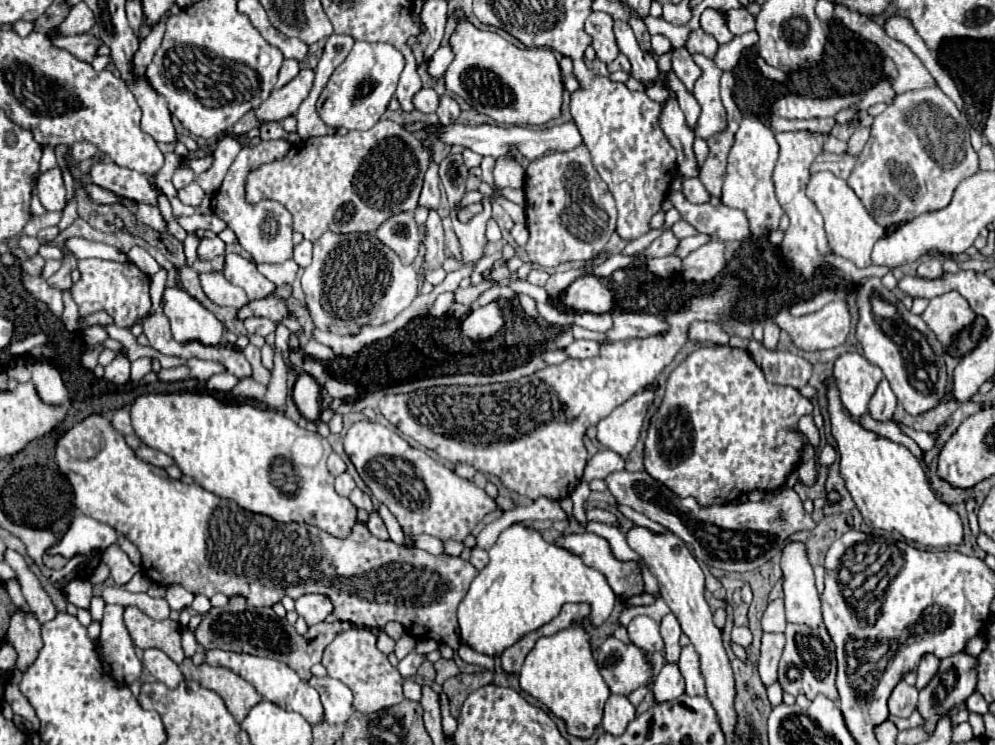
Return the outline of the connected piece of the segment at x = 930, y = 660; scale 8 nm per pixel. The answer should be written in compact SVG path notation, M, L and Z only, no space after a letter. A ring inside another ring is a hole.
M934 655L922 657L920 667L918 667L918 681L916 681L916 687L918 687L918 689L922 689L922 687L928 685L928 681L936 675L938 665L940 665L940 659L938 659L938 657L934 657Z

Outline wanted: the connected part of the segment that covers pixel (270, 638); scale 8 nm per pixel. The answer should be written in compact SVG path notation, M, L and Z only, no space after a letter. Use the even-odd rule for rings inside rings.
M230 597L226 607L212 607L204 615L202 623L196 629L196 641L204 649L220 647L226 651L240 651L240 653L250 653L250 655L282 661L288 667L292 667L304 681L308 681L312 677L310 667L322 661L322 653L326 645L330 645L330 641L334 641L334 637L342 633L344 629L354 629L354 627L358 625L348 621L334 621L334 623L322 621L318 625L312 625L306 635L298 635L294 625L290 625L286 619L280 619L272 611L272 607L258 609L258 607L250 607L244 597Z

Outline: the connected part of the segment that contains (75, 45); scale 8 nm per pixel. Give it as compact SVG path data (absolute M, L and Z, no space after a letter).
M82 33L82 35L74 35L74 37L58 37L58 39L52 39L52 43L56 47L70 51L74 57L78 57L86 63L94 61L96 51L100 47L100 39L90 33Z

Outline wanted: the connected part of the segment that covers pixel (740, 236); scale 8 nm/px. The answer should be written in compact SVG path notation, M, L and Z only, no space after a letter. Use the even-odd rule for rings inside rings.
M670 193L670 201L678 209L680 217L700 233L714 235L720 241L744 241L752 235L746 215L738 209L730 209L726 205L714 207L710 203L692 205L682 193Z

